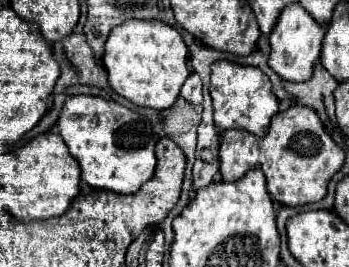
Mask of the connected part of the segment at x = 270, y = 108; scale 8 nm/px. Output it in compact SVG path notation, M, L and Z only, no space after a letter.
M215 62L211 74L211 98L213 98L213 120L219 130L247 130L255 136L265 136L271 118L279 110L279 100L271 92L271 80L253 66L239 66L233 62Z

